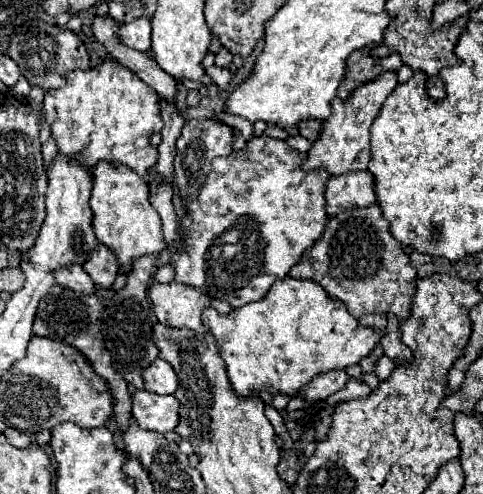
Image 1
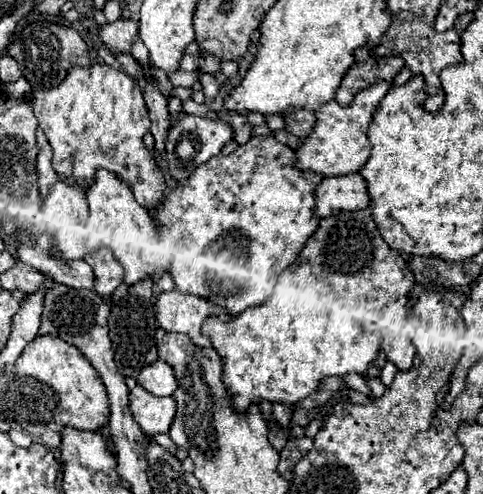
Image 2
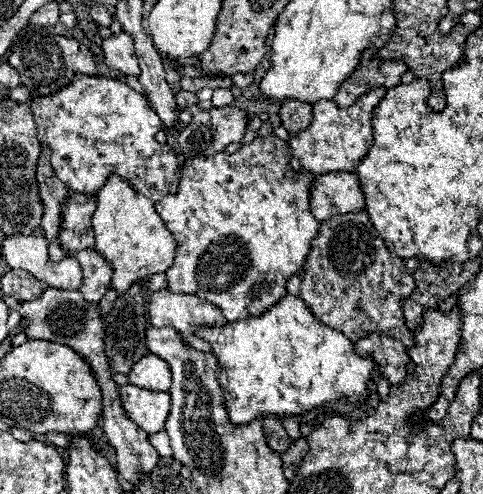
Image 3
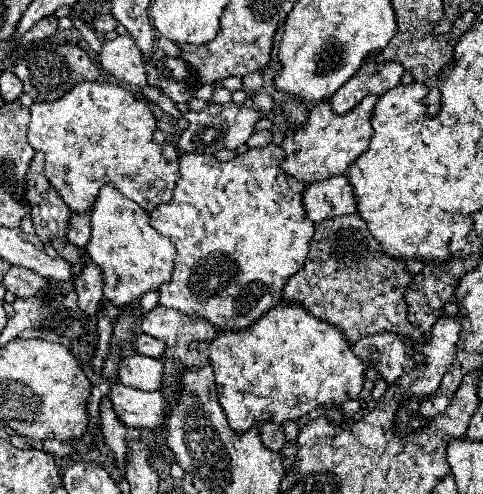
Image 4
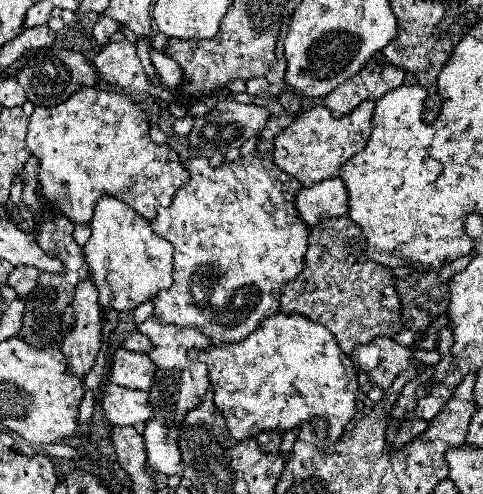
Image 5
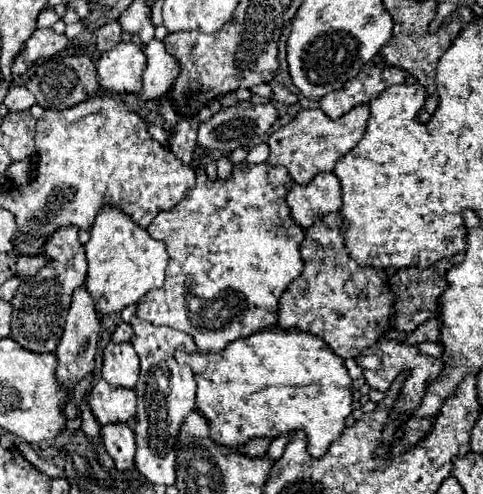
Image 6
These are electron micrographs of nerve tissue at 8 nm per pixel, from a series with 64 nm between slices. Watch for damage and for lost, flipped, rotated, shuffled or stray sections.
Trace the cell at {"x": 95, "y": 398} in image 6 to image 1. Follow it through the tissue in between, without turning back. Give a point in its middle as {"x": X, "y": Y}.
{"x": 155, "y": 413}

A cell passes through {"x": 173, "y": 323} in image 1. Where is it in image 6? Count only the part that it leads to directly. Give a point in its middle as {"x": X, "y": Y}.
{"x": 164, "y": 394}

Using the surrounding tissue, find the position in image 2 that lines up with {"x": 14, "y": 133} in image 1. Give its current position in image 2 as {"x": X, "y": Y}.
{"x": 11, "y": 131}

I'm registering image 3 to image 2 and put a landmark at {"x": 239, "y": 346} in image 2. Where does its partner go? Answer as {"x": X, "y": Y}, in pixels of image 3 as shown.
{"x": 240, "y": 345}

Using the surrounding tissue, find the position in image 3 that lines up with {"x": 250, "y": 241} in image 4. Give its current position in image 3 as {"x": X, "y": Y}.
{"x": 252, "y": 235}

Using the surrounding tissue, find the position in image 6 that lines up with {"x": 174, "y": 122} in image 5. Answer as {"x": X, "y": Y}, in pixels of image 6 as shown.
{"x": 177, "y": 121}

